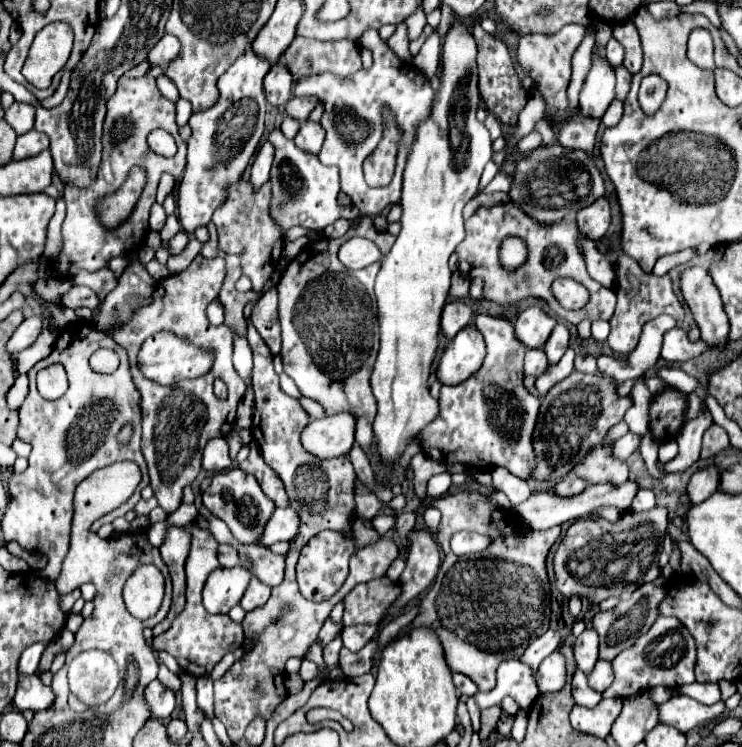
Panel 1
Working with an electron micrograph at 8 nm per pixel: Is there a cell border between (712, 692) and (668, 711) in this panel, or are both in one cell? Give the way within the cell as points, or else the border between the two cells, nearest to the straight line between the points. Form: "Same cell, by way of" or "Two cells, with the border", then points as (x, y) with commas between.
Two cells, with the border (676, 693), (684, 695), (684, 697), (694, 698), (697, 702), (706, 705), (713, 705), (721, 701)

